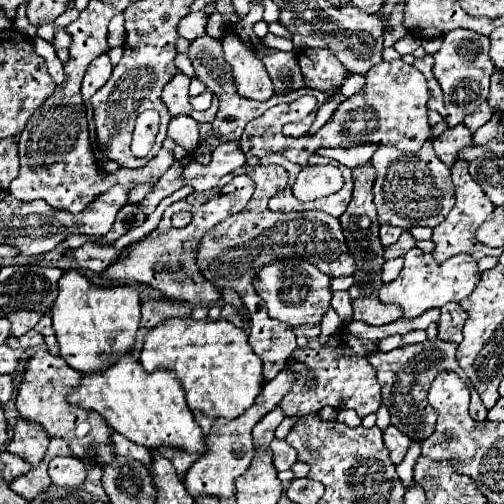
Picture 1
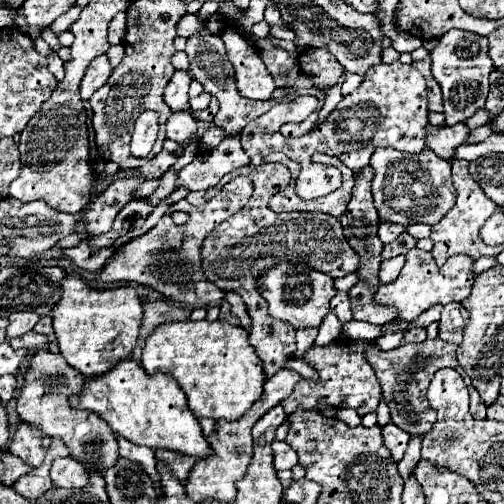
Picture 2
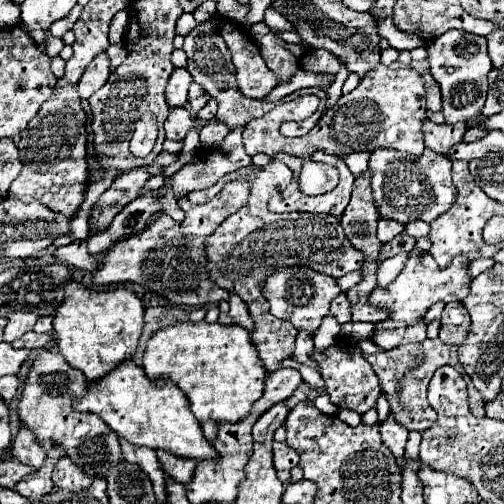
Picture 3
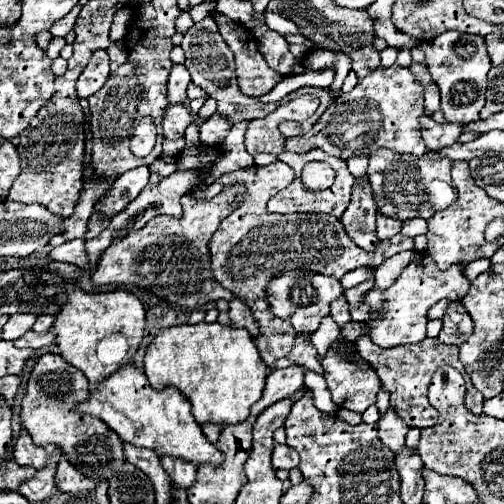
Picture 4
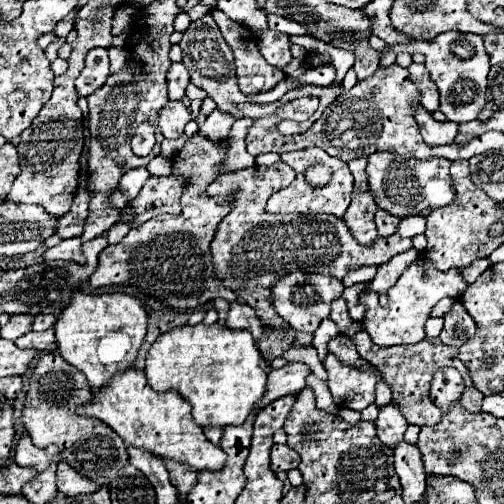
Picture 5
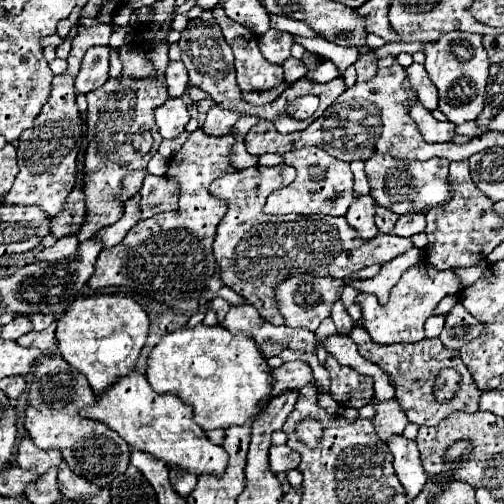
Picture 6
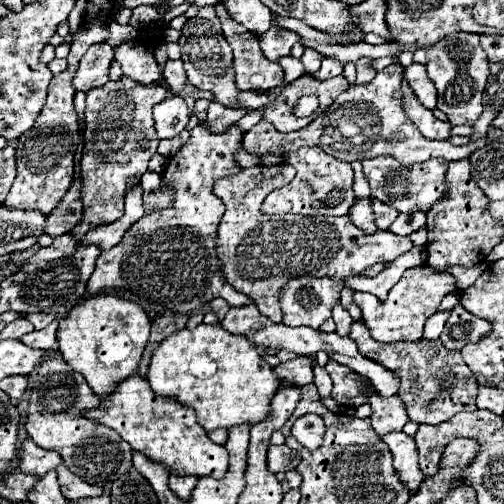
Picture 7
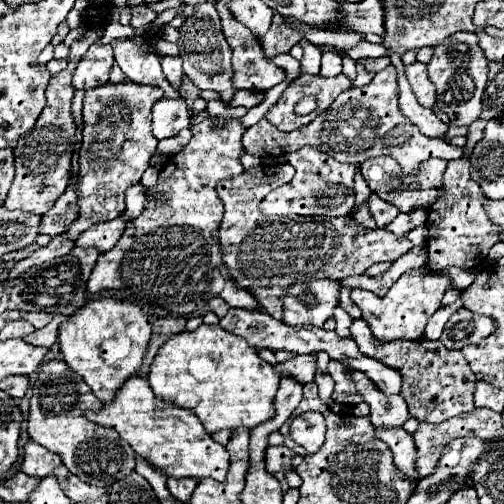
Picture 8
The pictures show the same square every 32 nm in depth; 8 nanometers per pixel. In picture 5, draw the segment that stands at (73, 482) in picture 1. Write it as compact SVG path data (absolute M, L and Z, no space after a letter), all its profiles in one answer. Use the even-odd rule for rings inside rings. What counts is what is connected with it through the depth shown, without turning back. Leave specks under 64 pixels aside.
M62 460L58 464L58 472L56 472L56 482L58 482L58 490L66 496L78 496L78 494L90 494L96 492L96 484L84 476L80 476L66 460Z

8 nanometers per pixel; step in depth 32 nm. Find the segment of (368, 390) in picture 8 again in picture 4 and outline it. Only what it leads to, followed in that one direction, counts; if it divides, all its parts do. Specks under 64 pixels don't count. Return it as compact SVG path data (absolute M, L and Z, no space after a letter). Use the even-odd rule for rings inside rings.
M392 408L378 420L378 432L384 446L388 446L394 454L400 454L400 450L404 448L408 428L404 428L404 422L392 412Z

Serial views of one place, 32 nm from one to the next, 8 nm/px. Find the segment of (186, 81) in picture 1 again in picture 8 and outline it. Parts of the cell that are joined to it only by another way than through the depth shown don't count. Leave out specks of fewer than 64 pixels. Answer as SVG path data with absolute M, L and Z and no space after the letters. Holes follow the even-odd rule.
M164 56L164 58L162 58L162 70L164 70L166 80L178 90L180 84L182 84L182 80L184 80L184 70L182 70L182 60L180 60L180 56L178 56L178 58Z

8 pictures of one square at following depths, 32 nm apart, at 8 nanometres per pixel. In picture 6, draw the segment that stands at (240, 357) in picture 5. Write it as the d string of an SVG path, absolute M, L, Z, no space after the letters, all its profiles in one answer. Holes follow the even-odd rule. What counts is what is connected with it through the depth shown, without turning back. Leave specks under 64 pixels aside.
M222 326L180 328L160 338L148 356L146 378L154 392L172 392L194 408L194 420L204 430L228 428L256 418L272 388L270 366L252 336L232 334Z

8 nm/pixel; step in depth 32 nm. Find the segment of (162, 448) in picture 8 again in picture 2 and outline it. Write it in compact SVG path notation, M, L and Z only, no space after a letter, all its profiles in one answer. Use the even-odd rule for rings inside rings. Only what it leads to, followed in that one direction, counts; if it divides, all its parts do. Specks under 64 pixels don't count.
M132 358L120 360L116 368L100 376L84 378L82 392L70 396L70 404L80 410L96 412L110 424L116 434L124 436L134 444L154 450L170 448L180 454L190 454L198 458L212 454L210 444L206 442L196 416L190 412L186 394L182 392L178 382L162 372L156 372L154 376L146 374L144 368Z

